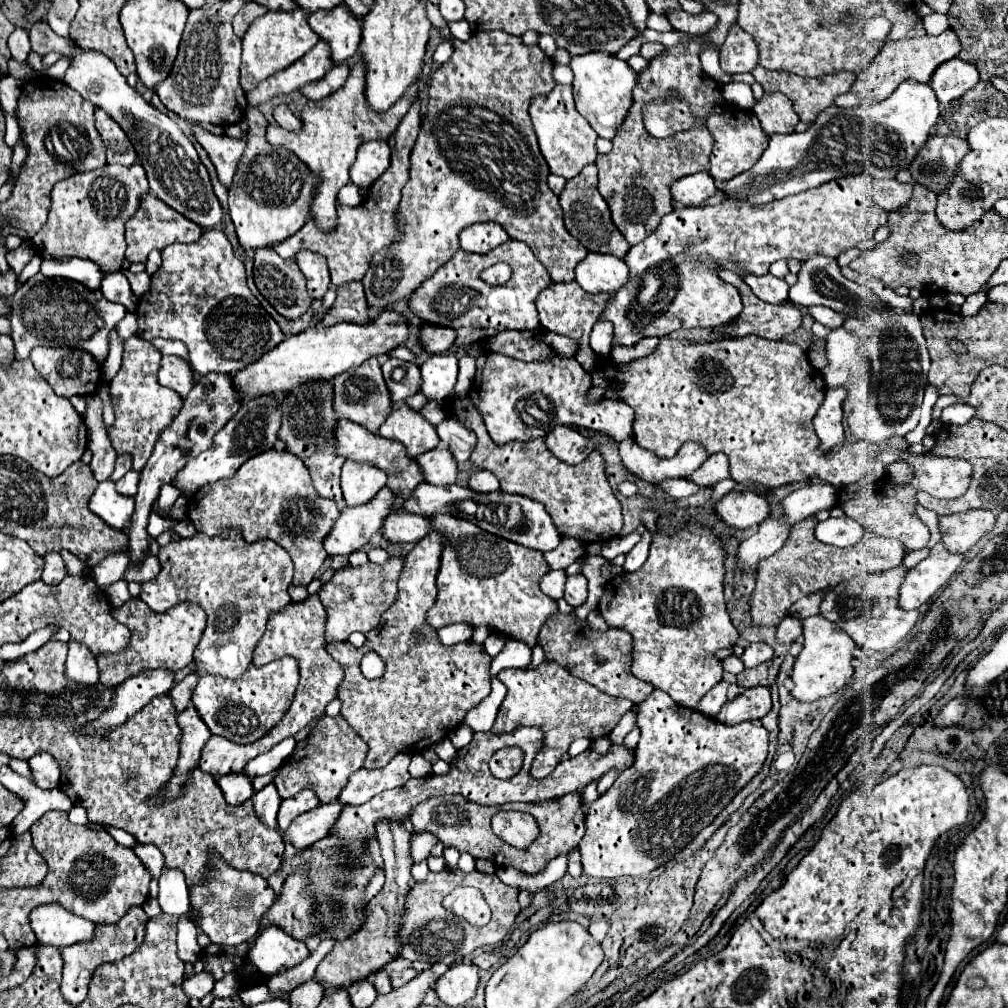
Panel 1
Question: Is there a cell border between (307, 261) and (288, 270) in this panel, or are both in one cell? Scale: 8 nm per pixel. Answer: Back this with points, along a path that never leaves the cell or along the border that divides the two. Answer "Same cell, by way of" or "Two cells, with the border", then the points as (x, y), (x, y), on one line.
Two cells, with the border (294, 258), (296, 260), (296, 263), (298, 264), (298, 267), (300, 268), (300, 271), (302, 271), (302, 273), (304, 274), (308, 293), (315, 300)

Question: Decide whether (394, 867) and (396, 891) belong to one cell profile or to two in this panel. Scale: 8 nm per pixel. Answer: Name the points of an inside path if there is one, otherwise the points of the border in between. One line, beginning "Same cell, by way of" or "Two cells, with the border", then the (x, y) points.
Same cell, by way of (391, 885)

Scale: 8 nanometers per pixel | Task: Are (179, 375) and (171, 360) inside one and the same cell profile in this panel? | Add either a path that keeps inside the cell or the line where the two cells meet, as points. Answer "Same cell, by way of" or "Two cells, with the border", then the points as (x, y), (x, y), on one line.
Same cell, by way of (178, 366)

